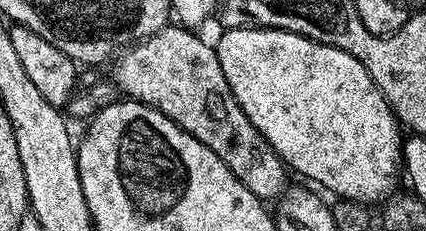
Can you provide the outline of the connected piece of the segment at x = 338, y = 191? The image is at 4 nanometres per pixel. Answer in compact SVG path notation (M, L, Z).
M277 28L223 29L221 33L216 49L232 96L236 96L240 108L244 108L244 116L256 124L260 136L268 140L293 173L295 170L319 182L339 199L378 204L395 193L397 186L394 185L398 178L400 182L403 169L404 130L360 60L348 56L348 52L340 52L335 46L325 46Z

